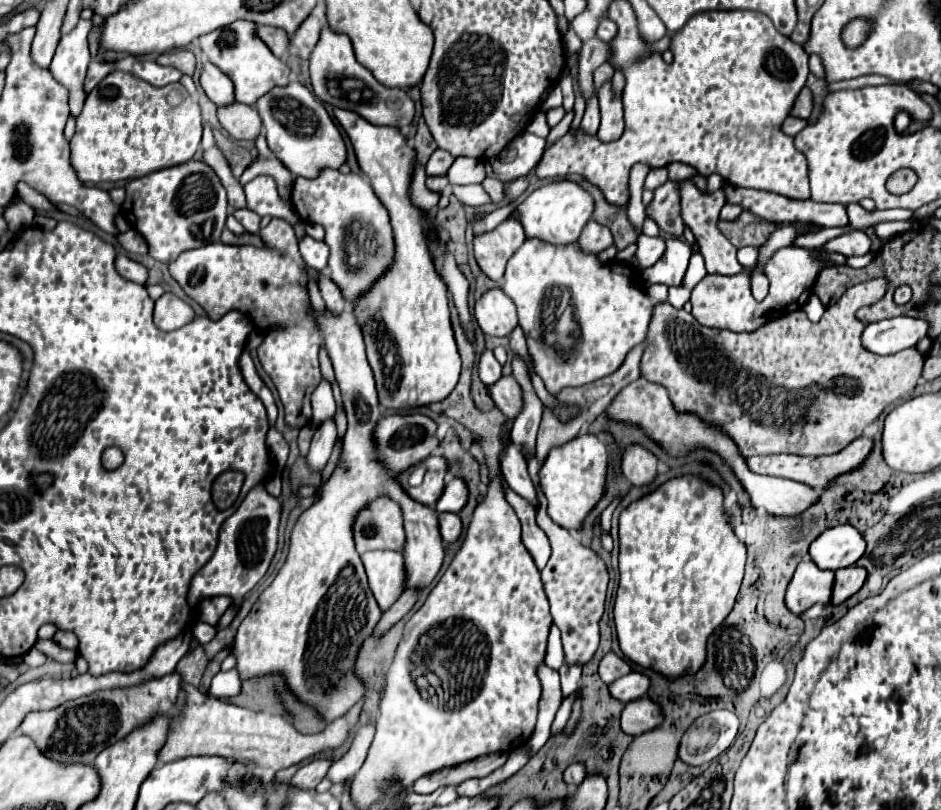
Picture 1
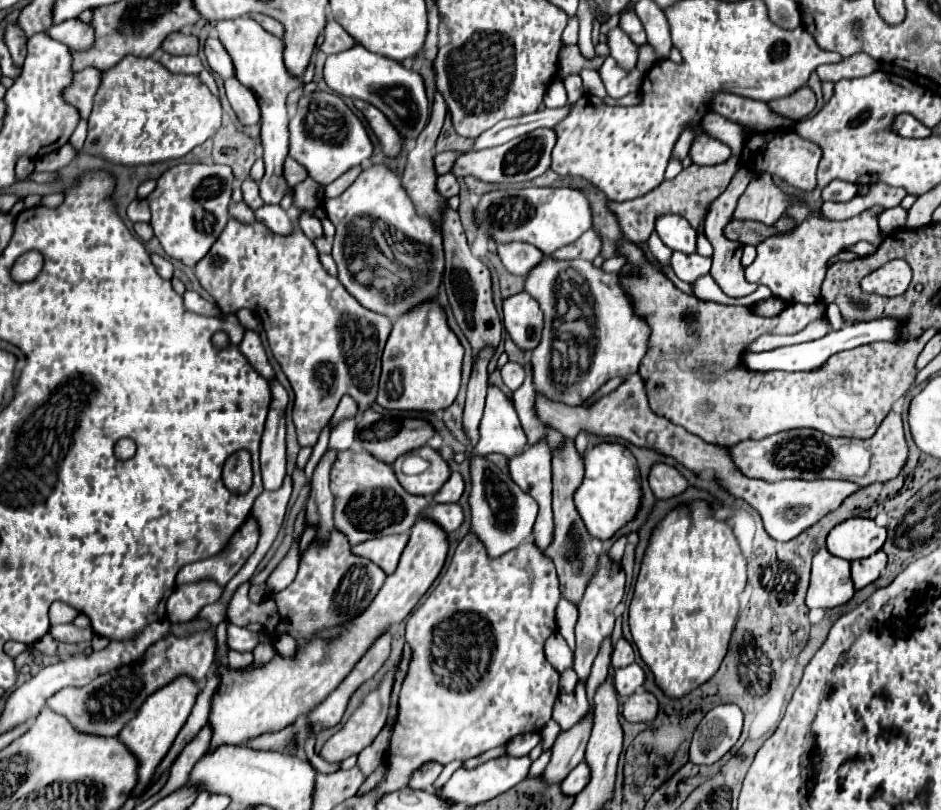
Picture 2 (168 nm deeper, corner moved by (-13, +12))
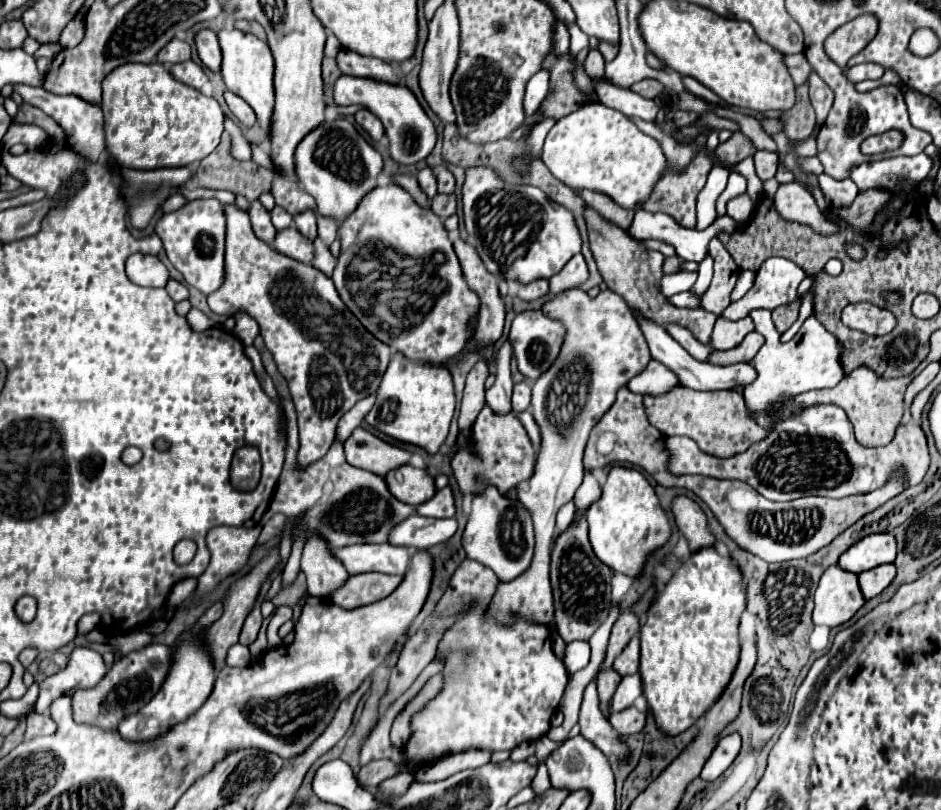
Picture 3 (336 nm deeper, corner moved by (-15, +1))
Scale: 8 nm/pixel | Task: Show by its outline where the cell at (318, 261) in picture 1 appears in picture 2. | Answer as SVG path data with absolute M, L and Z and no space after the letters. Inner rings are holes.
M300 213L298 225L300 225L300 229L304 231L304 235L310 237L310 239L320 237L320 235L324 233L324 231L322 231L322 223L320 223L314 215L310 215L310 213Z

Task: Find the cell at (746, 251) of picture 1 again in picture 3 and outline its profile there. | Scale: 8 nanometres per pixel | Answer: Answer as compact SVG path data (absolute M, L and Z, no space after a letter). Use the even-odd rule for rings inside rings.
M742 270L740 276L738 276L738 282L736 282L736 288L732 290L732 300L738 300L742 298L754 284L754 272L750 270Z

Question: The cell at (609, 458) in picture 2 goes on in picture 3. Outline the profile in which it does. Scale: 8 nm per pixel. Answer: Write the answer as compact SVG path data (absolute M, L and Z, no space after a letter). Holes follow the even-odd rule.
M612 466L608 480L602 486L600 500L588 508L586 516L590 526L590 544L598 560L602 560L614 572L622 572L630 578L640 574L646 554L666 544L670 536L670 522L660 508L654 488L644 478L644 474L634 468Z

